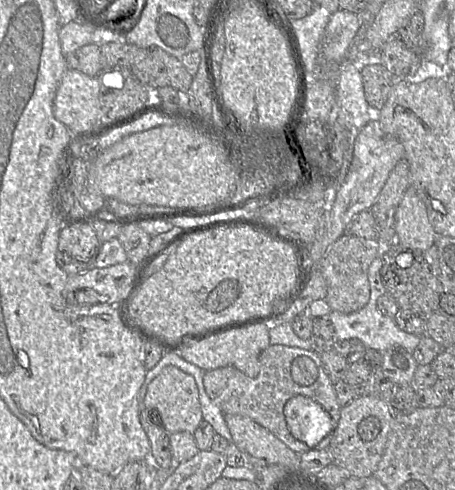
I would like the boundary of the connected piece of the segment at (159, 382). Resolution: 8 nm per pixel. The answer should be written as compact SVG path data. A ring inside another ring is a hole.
M174 365L162 369L148 386L144 399L146 409L156 409L161 416L162 426L169 433L194 433L203 421L199 390L195 378Z

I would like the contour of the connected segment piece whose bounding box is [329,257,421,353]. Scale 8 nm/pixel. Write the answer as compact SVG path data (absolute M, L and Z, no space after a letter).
M377 257L373 260L369 267L368 280L370 287L370 298L368 303L361 310L349 314L340 313L333 310L330 312L329 319L331 320L335 329L335 339L357 339L361 341L367 349L374 349L381 353L393 346L400 346L412 353L418 346L421 336L402 331L396 325L394 318L383 315L377 308L378 298L386 293L380 278L381 266L381 258Z

